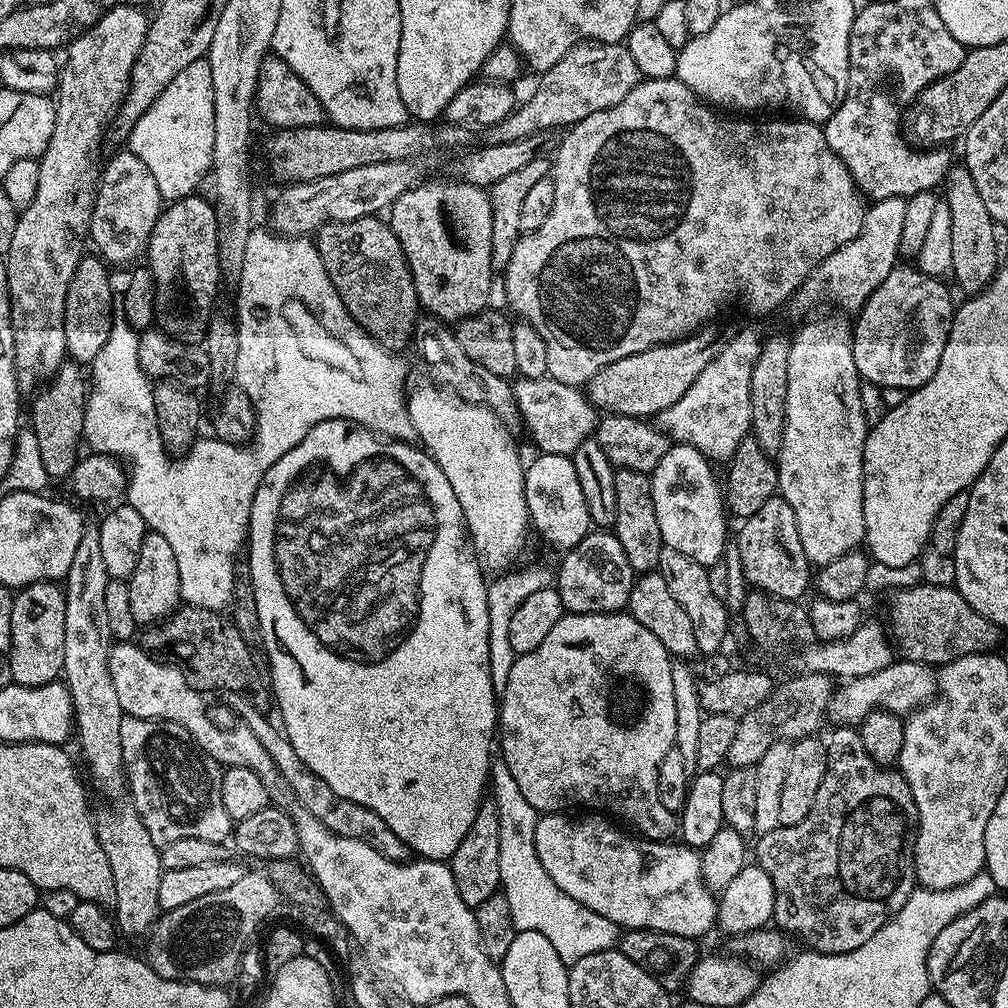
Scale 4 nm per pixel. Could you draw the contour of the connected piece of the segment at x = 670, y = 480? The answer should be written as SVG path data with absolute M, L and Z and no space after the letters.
M673 443L650 474L654 514L658 514L658 530L662 530L664 546L678 550L686 554L686 558L694 558L694 562L705 566L724 559L724 544L730 540L726 498L721 481L720 484L716 481L711 467L708 457L693 444Z

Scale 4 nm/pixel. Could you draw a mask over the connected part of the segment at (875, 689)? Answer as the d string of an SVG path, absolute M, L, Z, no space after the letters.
M897 659L890 666L874 674L854 676L843 681L835 689L828 703L827 723L832 726L858 726L871 712L883 710L895 712L904 718L928 703L938 691L938 672L931 664L919 664L913 660Z

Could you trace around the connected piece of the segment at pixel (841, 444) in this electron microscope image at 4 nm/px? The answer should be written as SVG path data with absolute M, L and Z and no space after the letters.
M820 316L809 324L804 324L790 340L790 362L788 363L788 381L786 382L786 426L782 434L782 446L778 453L776 473L780 483L778 492L786 502L790 502L790 510L794 510L794 522L798 522L798 538L802 538L802 550L806 550L809 565L819 566L834 562L834 558L842 558L842 554L855 552L865 543L866 525L864 523L864 443L868 437L870 425L863 413L862 390L858 366L854 366L854 346L852 345L852 324L840 316Z

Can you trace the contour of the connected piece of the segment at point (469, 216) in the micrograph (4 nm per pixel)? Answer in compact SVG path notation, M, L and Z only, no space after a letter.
M457 178L429 179L417 188L406 190L402 198L392 203L390 223L402 250L408 259L414 290L420 299L421 309L427 315L445 322L459 322L468 316L478 315L489 307L488 295L492 292L492 247L490 246L490 198L488 192L474 184Z

